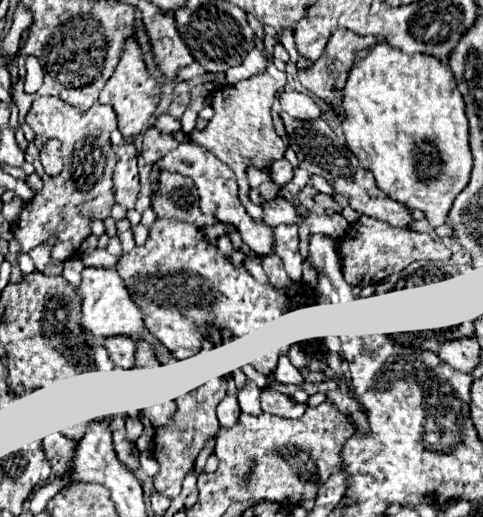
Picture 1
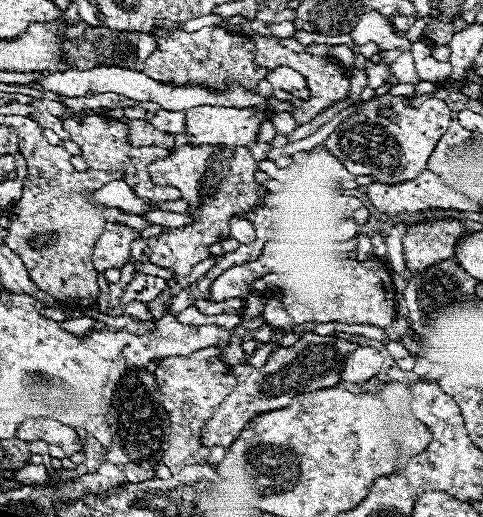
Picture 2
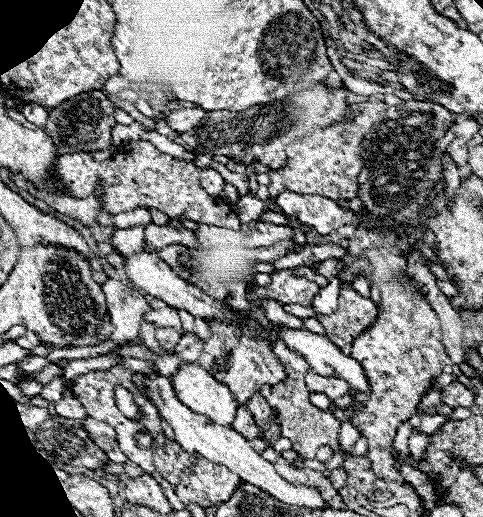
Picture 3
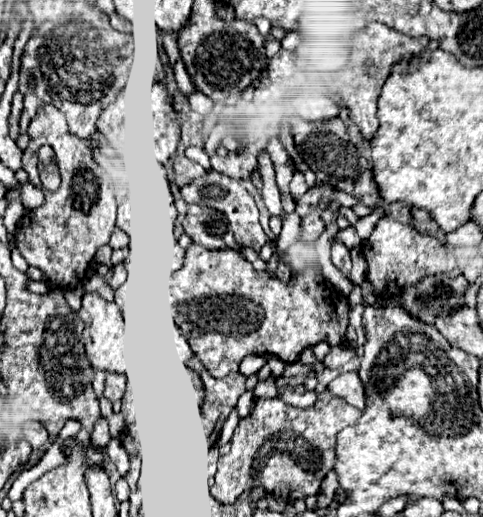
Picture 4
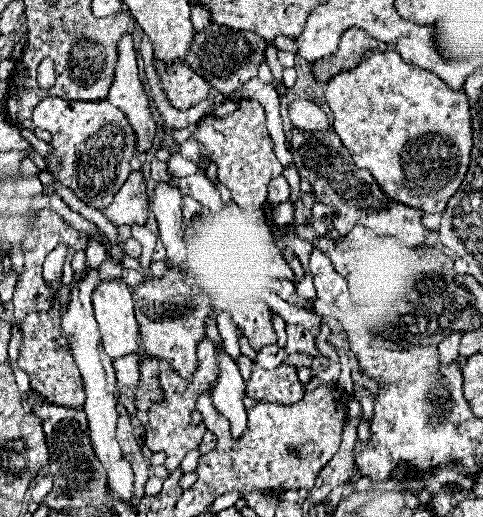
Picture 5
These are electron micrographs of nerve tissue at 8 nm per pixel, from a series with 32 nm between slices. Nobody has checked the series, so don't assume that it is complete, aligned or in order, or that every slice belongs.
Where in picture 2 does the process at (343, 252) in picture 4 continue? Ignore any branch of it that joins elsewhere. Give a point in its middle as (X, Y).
(33, 366)

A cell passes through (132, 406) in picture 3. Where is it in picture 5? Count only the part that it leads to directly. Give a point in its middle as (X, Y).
(52, 275)

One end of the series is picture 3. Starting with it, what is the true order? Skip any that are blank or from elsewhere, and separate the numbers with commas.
3, 5, 2, 1, 4

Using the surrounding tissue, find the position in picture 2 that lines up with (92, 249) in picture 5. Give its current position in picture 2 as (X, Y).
(295, 122)

